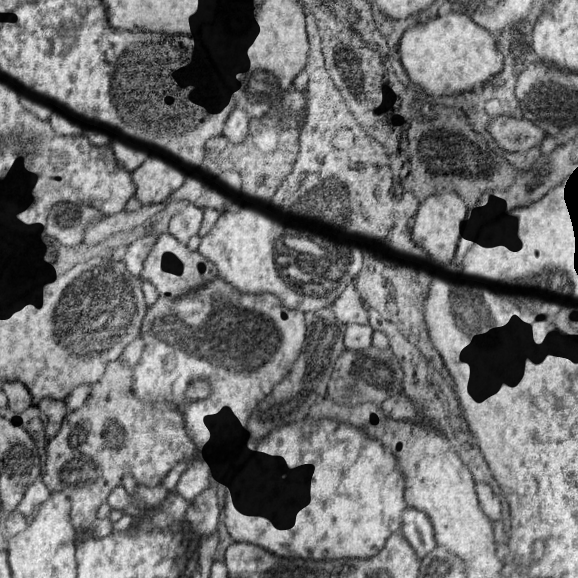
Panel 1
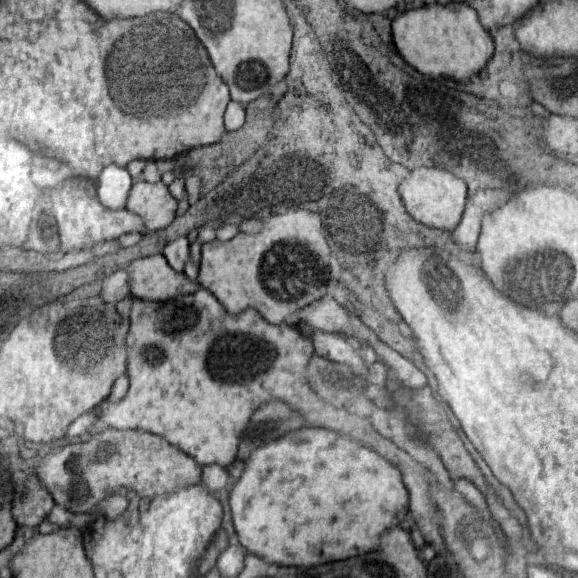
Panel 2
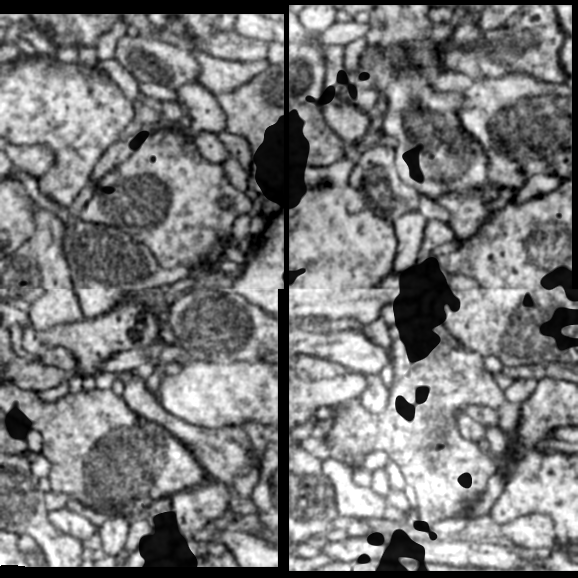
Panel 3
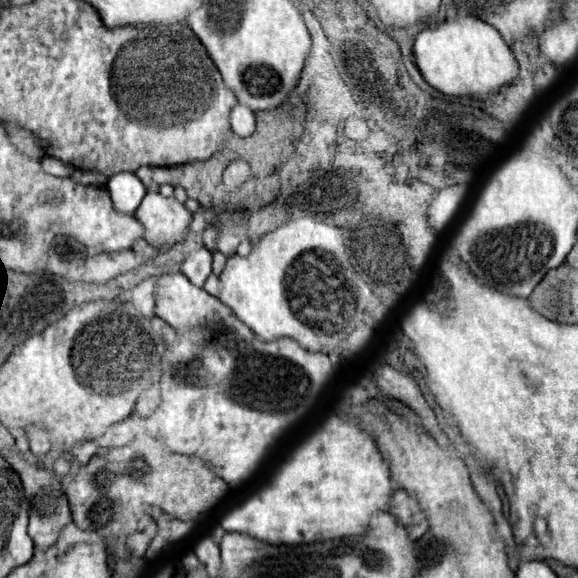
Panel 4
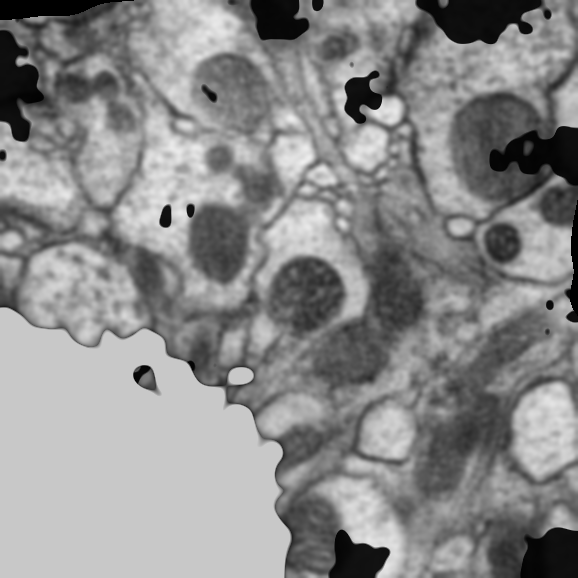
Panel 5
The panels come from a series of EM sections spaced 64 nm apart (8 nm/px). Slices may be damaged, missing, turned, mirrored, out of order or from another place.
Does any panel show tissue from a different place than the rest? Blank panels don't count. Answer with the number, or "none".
3

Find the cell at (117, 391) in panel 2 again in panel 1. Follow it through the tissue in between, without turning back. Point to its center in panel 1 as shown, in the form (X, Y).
(133, 354)

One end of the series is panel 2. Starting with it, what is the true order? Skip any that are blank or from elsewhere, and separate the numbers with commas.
2, 5, 4, 1

